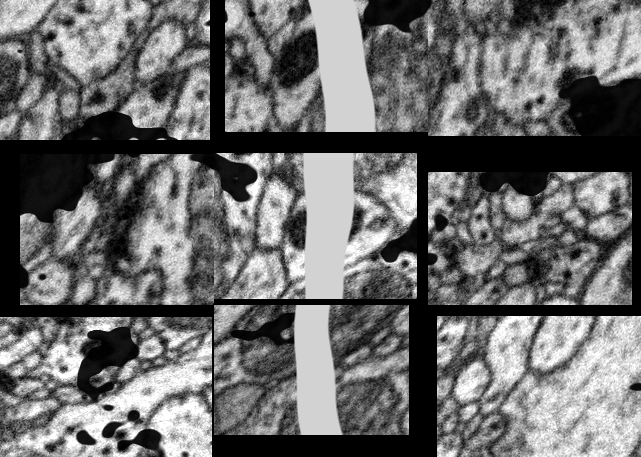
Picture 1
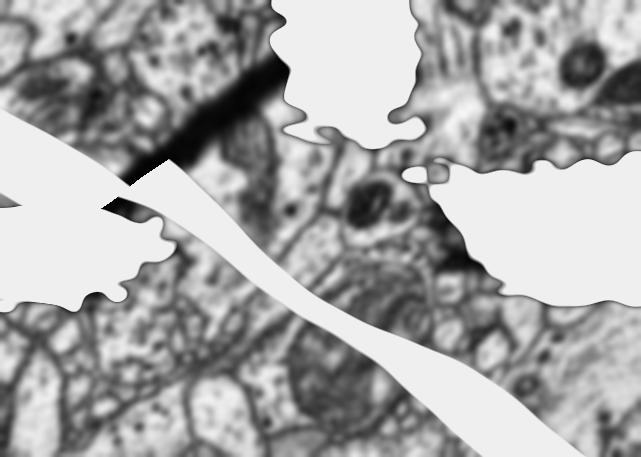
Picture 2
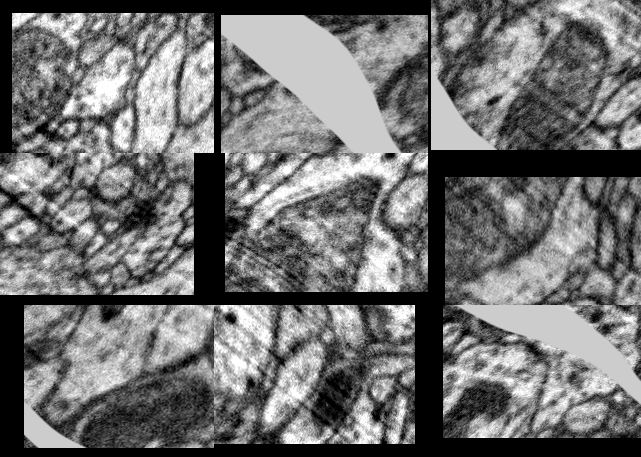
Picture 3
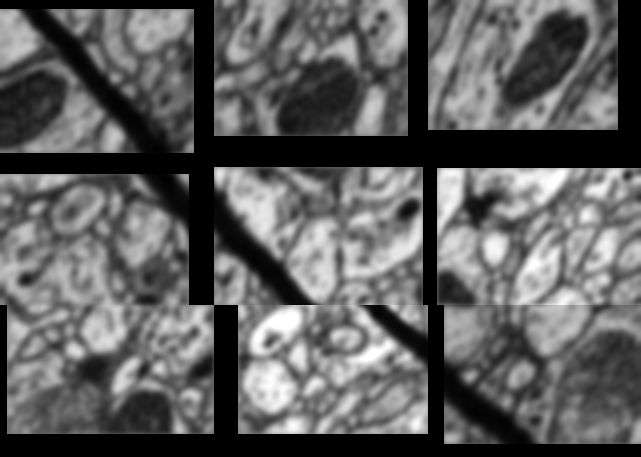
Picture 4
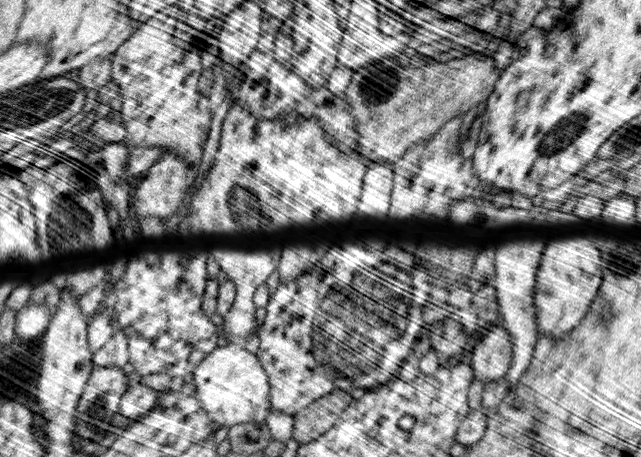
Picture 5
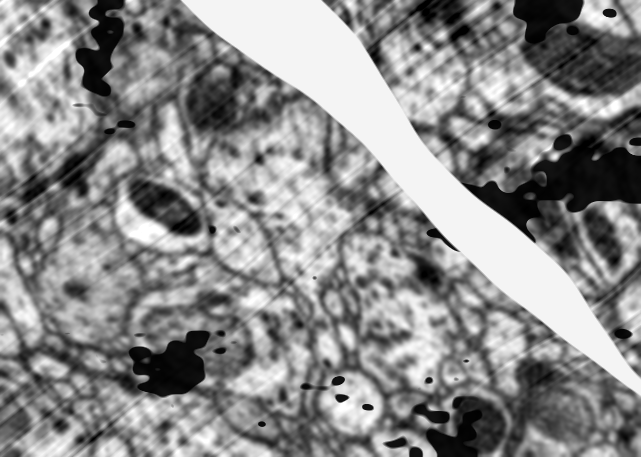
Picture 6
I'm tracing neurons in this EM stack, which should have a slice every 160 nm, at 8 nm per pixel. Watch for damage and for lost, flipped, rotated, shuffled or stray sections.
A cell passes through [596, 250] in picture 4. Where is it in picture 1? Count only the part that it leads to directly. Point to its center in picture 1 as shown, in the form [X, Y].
[596, 197]

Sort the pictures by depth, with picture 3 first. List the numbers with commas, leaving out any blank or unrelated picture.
3, 1, 2, 5, 6, 4

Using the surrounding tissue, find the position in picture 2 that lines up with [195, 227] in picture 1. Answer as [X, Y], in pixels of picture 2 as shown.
[227, 182]

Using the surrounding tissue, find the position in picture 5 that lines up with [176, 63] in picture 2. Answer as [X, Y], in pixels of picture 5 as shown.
[148, 77]

